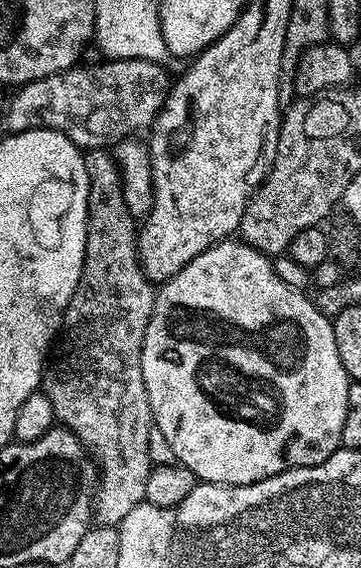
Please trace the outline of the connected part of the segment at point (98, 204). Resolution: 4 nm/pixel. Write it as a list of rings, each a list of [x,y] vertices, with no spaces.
[[[107,149],[90,150],[84,154],[86,164],[86,176],[88,177],[88,223],[86,224],[86,252],[84,253],[84,263],[82,264],[82,276],[70,304],[64,310],[62,319],[62,338],[64,343],[60,346],[60,355],[45,369],[42,379],[42,389],[46,396],[50,396],[50,405],[54,408],[54,416],[57,423],[63,429],[70,430],[77,440],[88,451],[93,462],[98,467],[98,485],[94,499],[94,518],[99,525],[119,527],[130,512],[144,501],[146,496],[146,480],[150,480],[150,472],[154,463],[150,460],[150,428],[154,425],[152,421],[152,409],[150,400],[146,392],[146,384],[142,380],[142,364],[140,363],[140,353],[142,344],[146,336],[148,321],[152,315],[152,306],[156,303],[156,290],[153,283],[149,282],[144,271],[140,269],[140,256],[136,252],[136,240],[138,237],[138,222],[130,216],[130,208],[126,208],[126,196],[122,196],[122,176],[116,163],[115,157]]]

